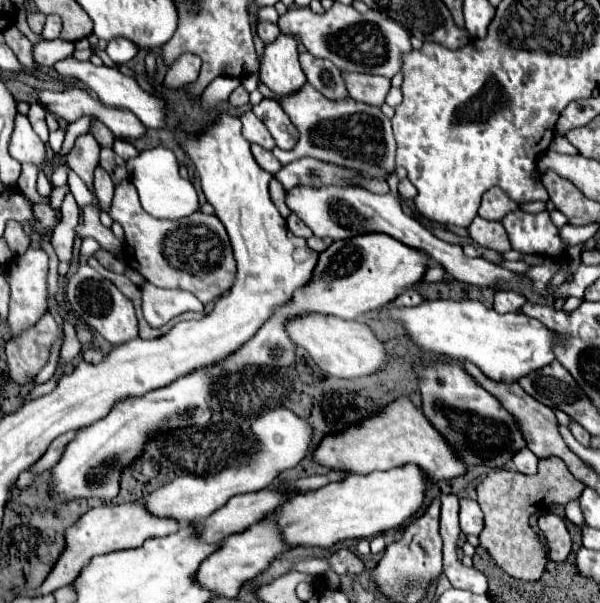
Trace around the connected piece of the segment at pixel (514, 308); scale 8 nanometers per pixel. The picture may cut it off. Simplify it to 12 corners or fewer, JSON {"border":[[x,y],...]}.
{"border":[[513,290],[495,294],[499,314],[519,312],[525,296]]}

